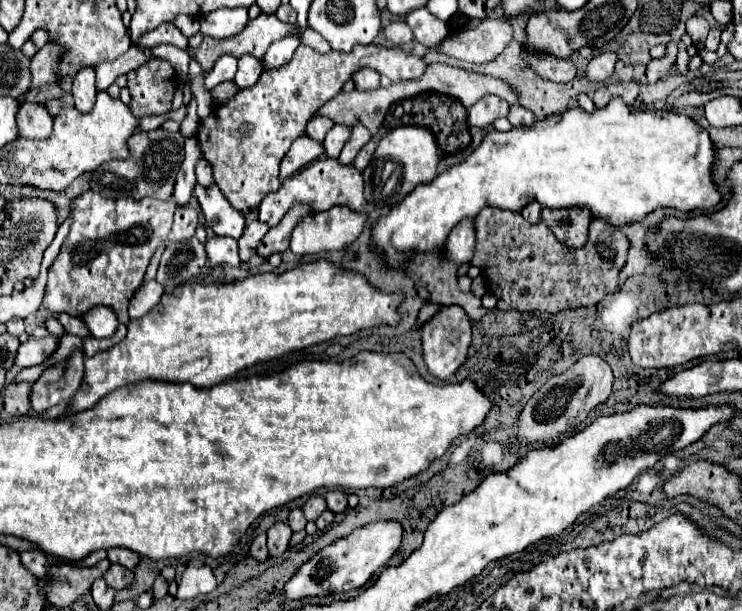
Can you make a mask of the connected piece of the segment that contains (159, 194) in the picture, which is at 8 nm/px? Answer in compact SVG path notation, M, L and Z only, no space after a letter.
M164 129L154 131L142 131L132 135L128 139L128 149L132 155L128 159L116 159L112 163L104 163L100 171L94 171L90 175L90 189L106 195L106 197L154 197L160 201L166 201L172 197L172 185L176 179L176 171L180 163L184 161L184 139L180 133L170 133Z

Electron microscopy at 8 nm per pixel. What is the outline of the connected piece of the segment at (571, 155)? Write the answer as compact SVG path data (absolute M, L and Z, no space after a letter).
M612 99L612 103L608 103L604 109L594 109L592 113L586 113L584 109L580 107L572 107L572 109L566 109L564 113L556 113L556 115L550 115L542 121L536 121L528 127L512 127L510 131L506 133L500 133L500 131L490 131L482 143L470 153L470 157L454 167L450 167L448 171L444 171L442 175L436 175L436 179L432 179L430 183L422 183L418 185L400 205L392 207L384 217L380 217L380 221L374 223L372 227L372 241L374 241L374 247L378 251L384 251L384 259L388 265L392 267L398 267L402 265L412 253L418 253L418 251L434 251L434 249L440 249L444 243L446 243L446 237L448 233L454 229L454 225L458 221L462 221L464 217L476 217L484 207L496 207L496 209L508 209L508 211L520 211L526 203L530 203L532 199L536 199L542 207L550 207L550 209L562 209L562 207L588 207L592 211L594 217L600 217L608 223L614 223L614 225L624 225L624 223L632 223L632 219L644 219L644 215L660 209L660 207L670 207L670 209L678 209L682 213L688 213L688 211L694 211L694 209L710 209L714 205L720 203L722 195L714 183L714 177L712 177L712 169L714 169L714 161L716 161L716 147L708 135L708 131L704 127L700 127L694 119L690 119L688 115L684 113L674 113L670 109L666 111L650 111L650 109L634 109L630 105L626 105L622 99Z

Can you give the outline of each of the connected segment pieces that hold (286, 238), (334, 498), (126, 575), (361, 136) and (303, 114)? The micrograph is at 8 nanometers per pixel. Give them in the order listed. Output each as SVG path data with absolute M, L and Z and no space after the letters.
M296 205L276 227L272 227L264 239L258 243L256 247L256 253L264 259L268 259L270 255L274 253L284 253L288 249L288 243L290 243L290 233L296 225L296 221L300 221L302 217L310 215L312 209L308 209L308 205Z
M328 491L326 493L326 503L328 503L328 509L334 511L334 513L344 513L348 509L348 501L346 501L346 493L342 491Z
M110 565L110 569L104 573L104 579L112 589L126 589L132 583L134 573L120 565Z
M364 125L352 127L350 129L350 139L348 139L348 143L344 145L344 149L342 149L340 157L338 157L340 163L352 163L356 153L370 141L370 137L372 137L372 133Z
M370 43L354 47L350 53L330 51L326 55L308 45L300 45L284 67L262 71L256 85L250 89L238 89L230 101L216 105L212 113L200 121L198 143L202 155L212 167L216 185L238 211L244 213L256 209L266 193L280 189L278 169L292 141L306 133L304 127L310 117L340 93L352 71L362 67L372 67L396 83L402 79L418 79L424 73L426 63L396 45L386 47Z

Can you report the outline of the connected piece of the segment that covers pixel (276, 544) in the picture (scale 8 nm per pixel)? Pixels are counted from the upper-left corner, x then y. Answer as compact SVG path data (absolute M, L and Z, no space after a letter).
M274 523L268 529L268 551L270 555L282 555L288 549L292 537L292 529L288 527L288 523Z

